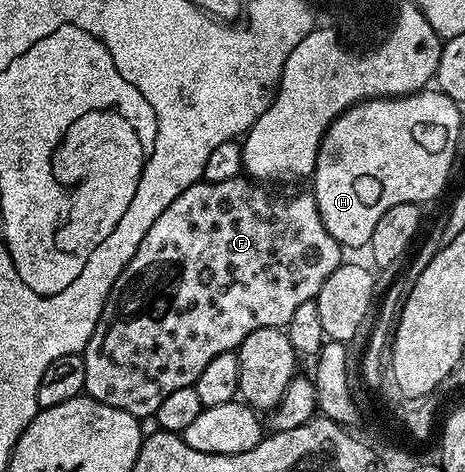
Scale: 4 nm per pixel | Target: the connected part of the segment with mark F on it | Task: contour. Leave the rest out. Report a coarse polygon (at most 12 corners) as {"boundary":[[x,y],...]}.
{"boundary":[[189,186],[81,355],[140,418],[283,328],[344,249],[314,195]]}

